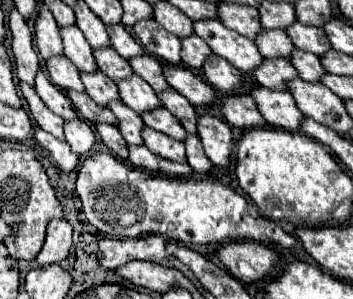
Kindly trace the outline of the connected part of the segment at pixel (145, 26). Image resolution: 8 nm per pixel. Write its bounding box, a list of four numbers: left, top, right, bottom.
[133,19,181,65]

